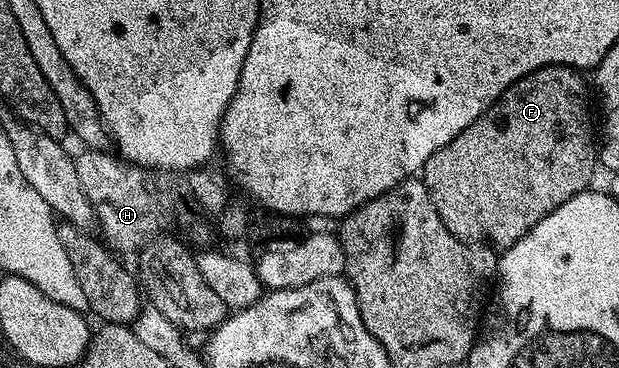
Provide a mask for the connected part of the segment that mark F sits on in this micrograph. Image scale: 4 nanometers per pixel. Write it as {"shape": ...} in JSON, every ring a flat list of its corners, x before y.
{"shape":[[545,66,534,70,528,76,513,82,484,113,476,120,472,120,472,124,468,124,468,128,464,128,464,132,460,132,460,136,456,136,451,142,444,144,444,148,440,148,436,152,432,152,432,156,428,156,428,160,421,168,420,177,422,183,428,188,428,192,432,196,432,204,436,204,436,212,440,212,440,220,444,220,448,232,455,234,461,242,485,244,498,252,507,250,536,224,540,224,540,220,544,220,544,216,548,216,556,208,560,208,560,204,572,200,572,196,582,193,593,183,590,181,594,178,594,166,596,168,596,126,595,123,594,126,590,123,590,110,586,107,586,82,582,78,585,77,571,66]]}

